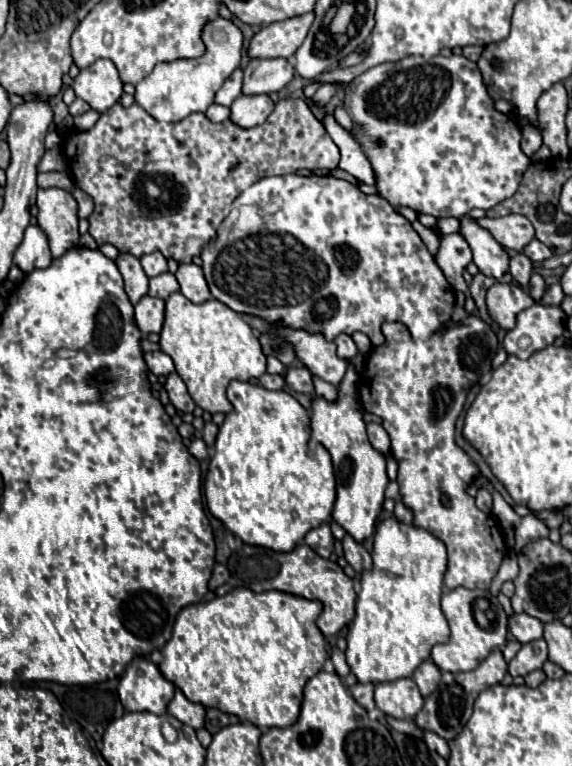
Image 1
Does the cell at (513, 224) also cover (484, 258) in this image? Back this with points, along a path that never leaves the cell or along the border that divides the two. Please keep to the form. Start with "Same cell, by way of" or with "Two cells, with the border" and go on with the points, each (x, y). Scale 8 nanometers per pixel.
Two cells, with the border (477, 220), (478, 225), (488, 230), (492, 237), (505, 249)

